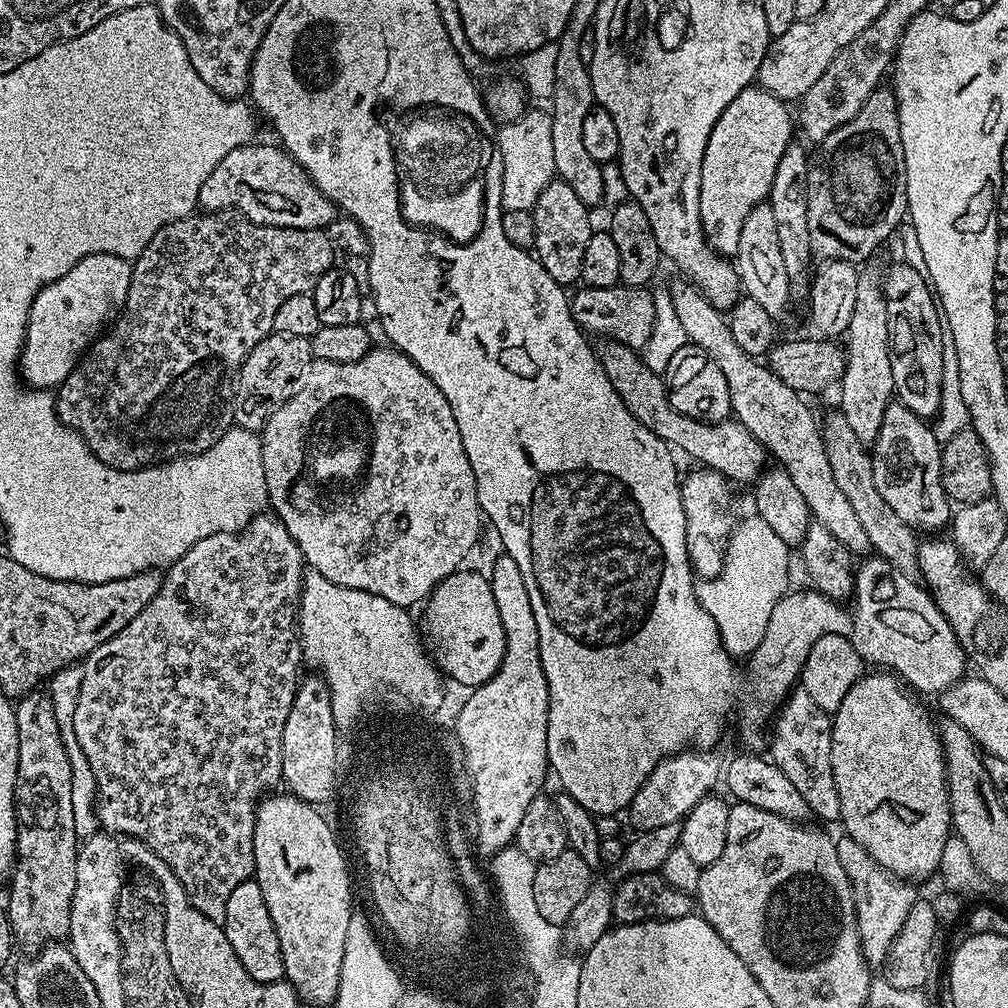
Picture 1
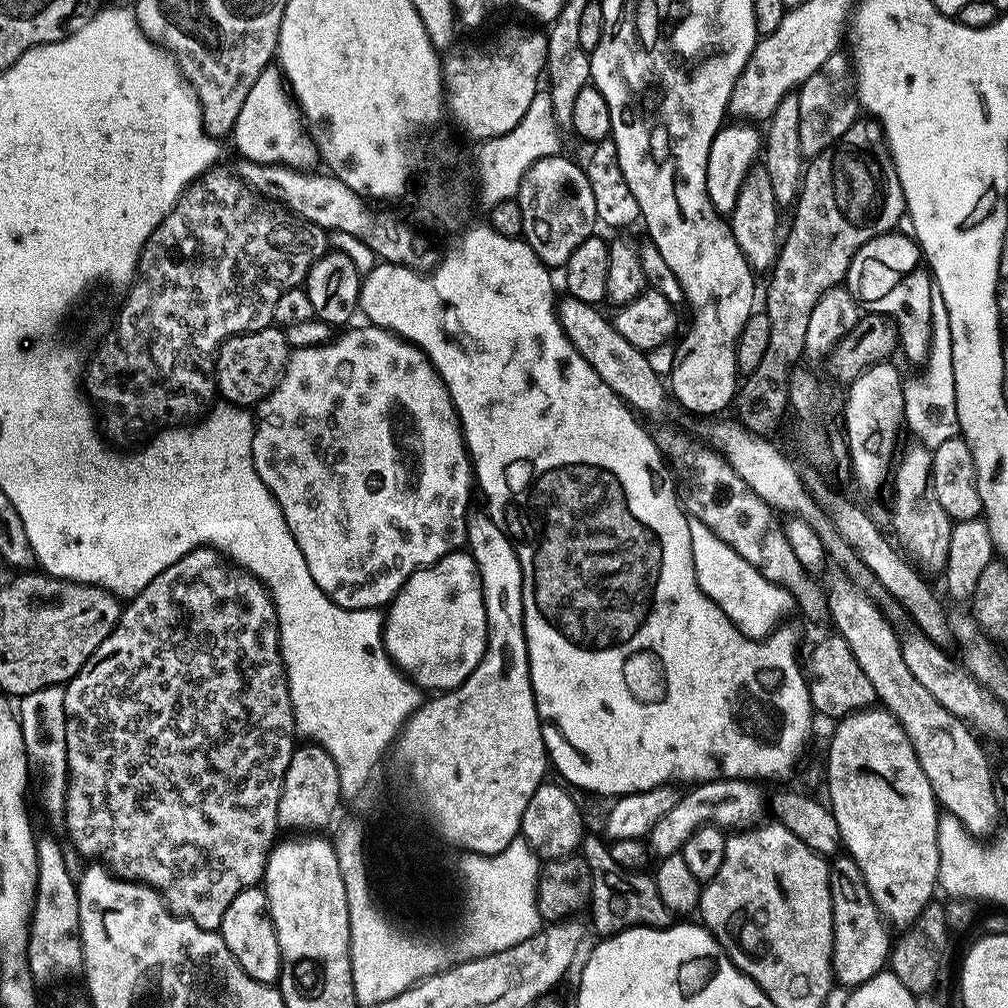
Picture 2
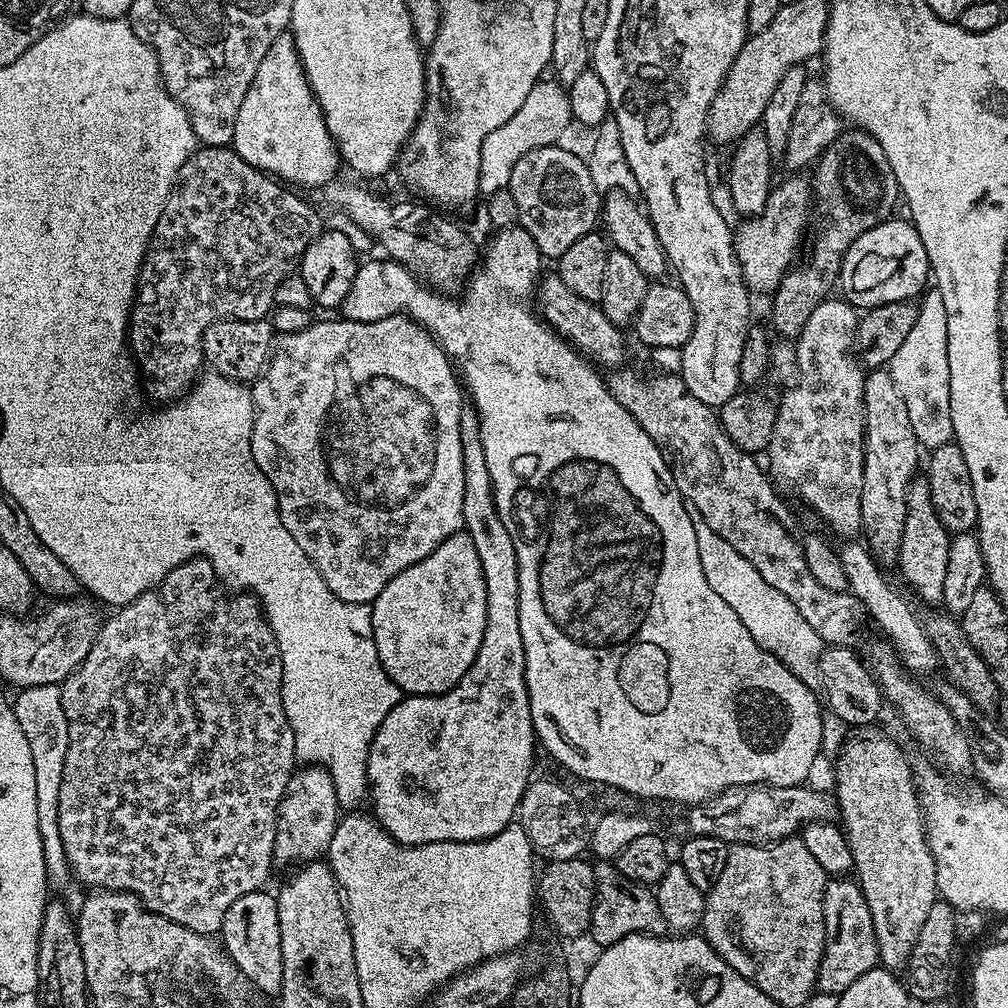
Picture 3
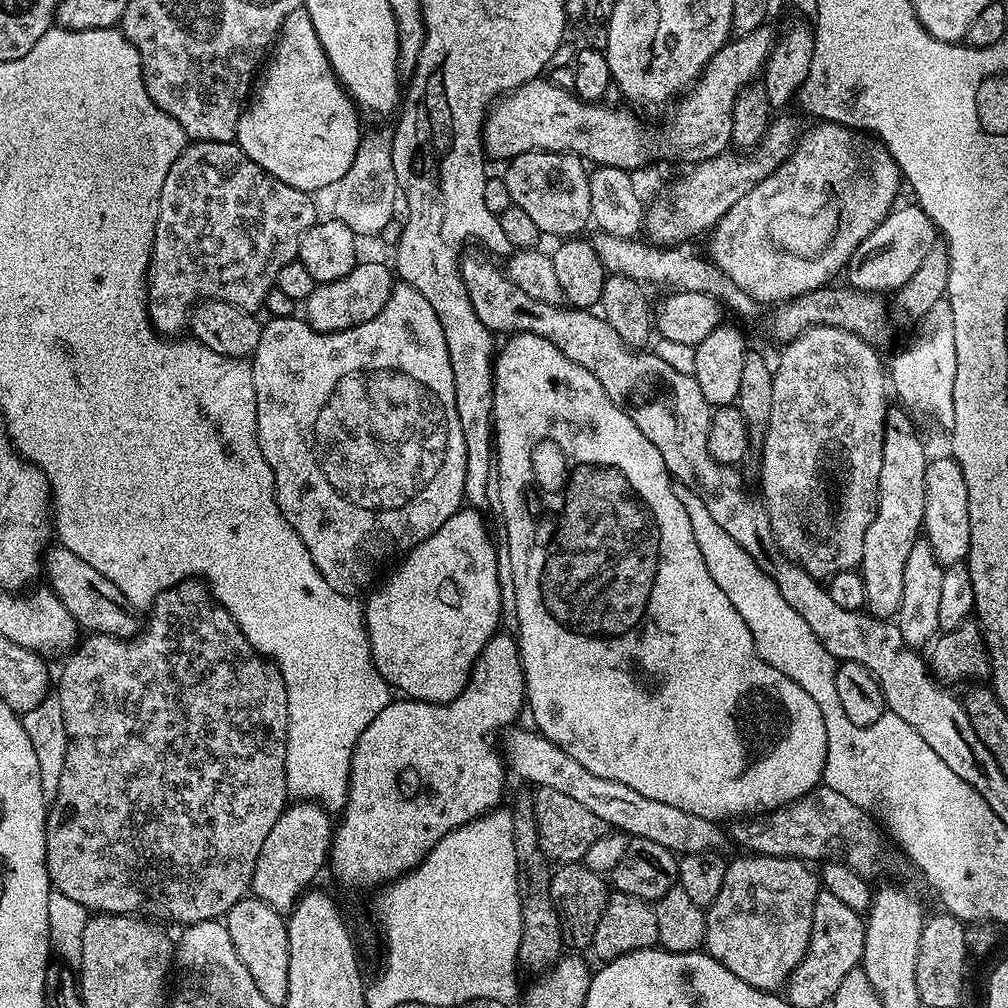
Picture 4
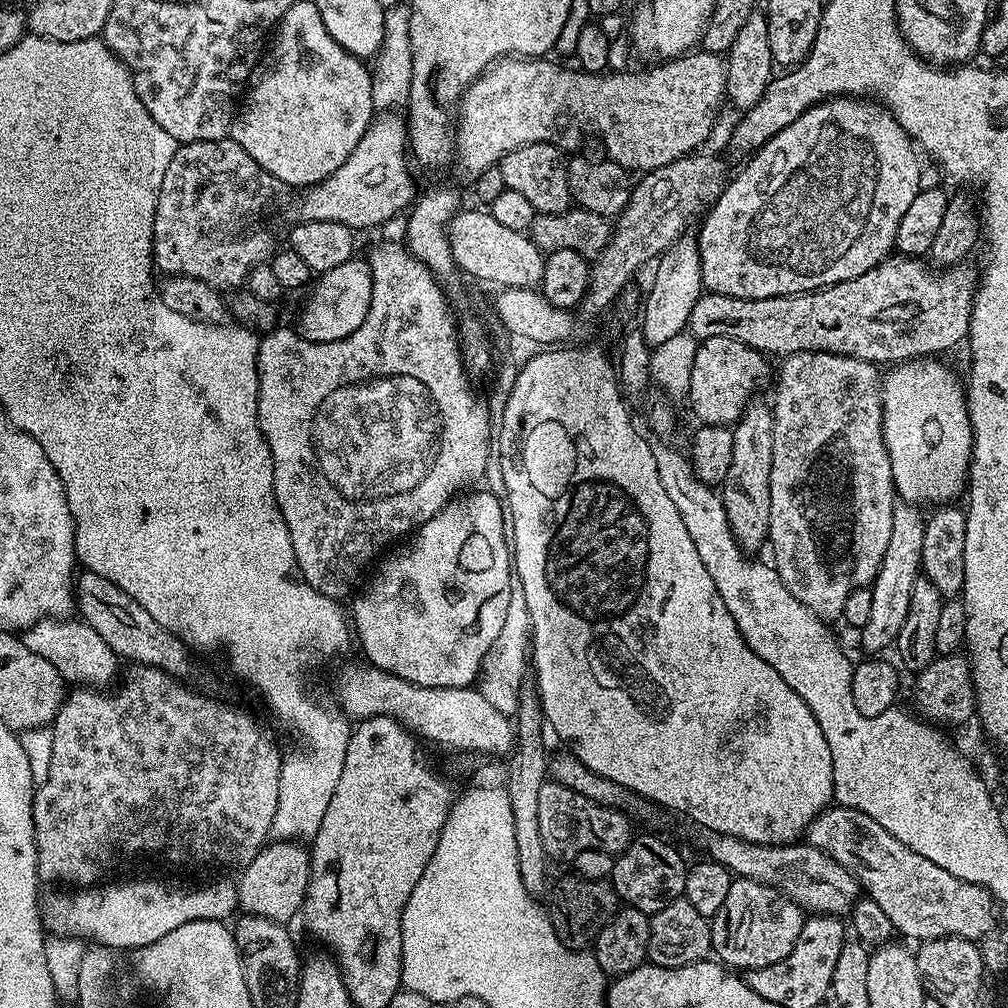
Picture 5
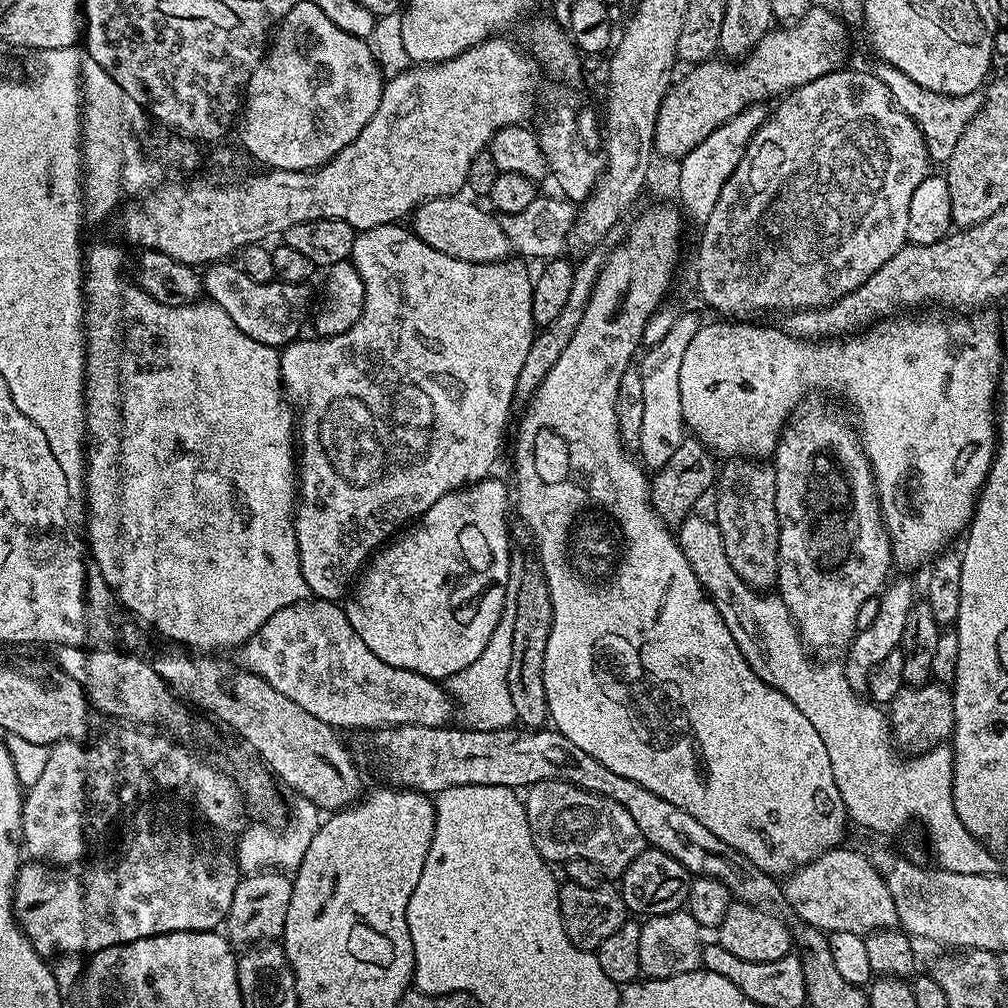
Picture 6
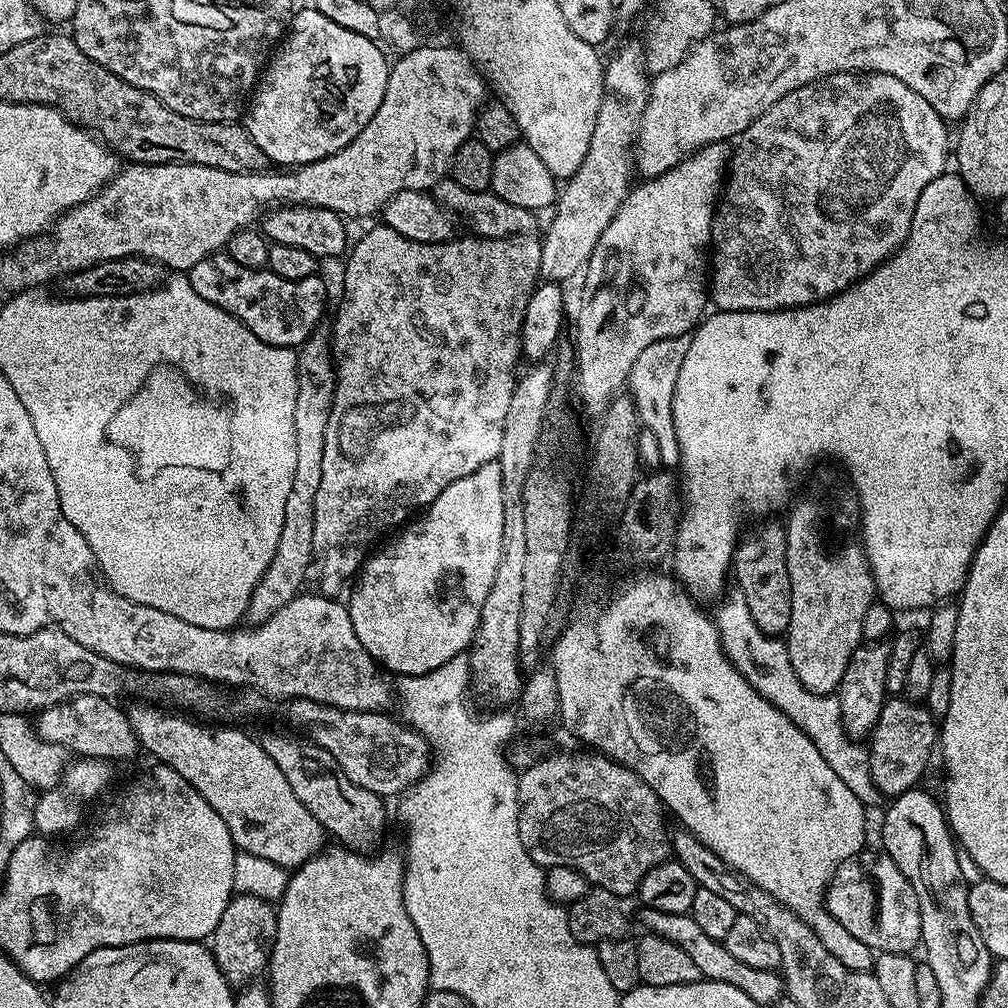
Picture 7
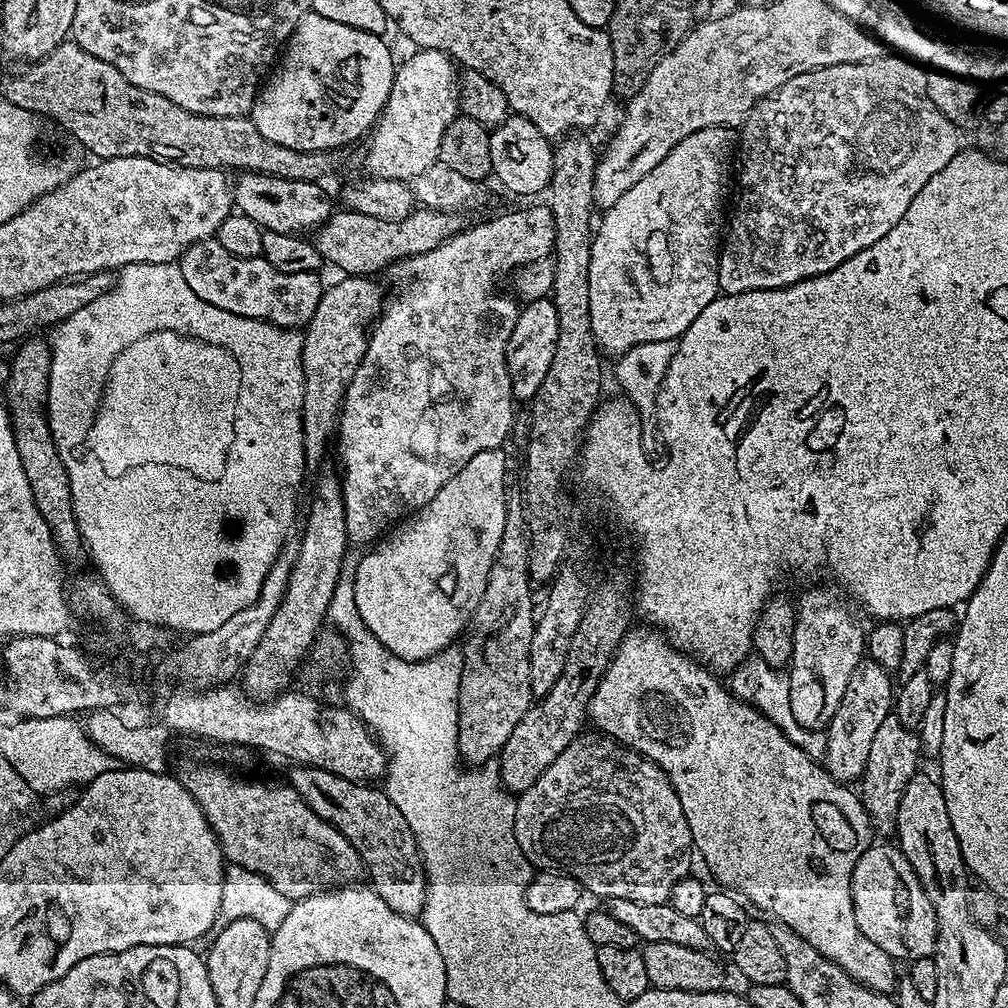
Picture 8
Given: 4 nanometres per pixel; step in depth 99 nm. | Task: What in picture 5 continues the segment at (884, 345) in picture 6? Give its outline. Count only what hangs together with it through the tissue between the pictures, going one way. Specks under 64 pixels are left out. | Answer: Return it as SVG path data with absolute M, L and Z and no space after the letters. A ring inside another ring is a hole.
M715 336L699 341L694 354L694 366L690 374L690 386L686 397L692 403L692 412L700 424L735 425L745 406L753 399L756 383L768 372L765 353L756 352L750 346L734 338ZM900 362L887 369L882 380L880 401L884 407L882 430L890 454L892 485L901 501L917 506L944 506L965 491L968 468L972 465L972 427L968 417L966 388L944 364Z

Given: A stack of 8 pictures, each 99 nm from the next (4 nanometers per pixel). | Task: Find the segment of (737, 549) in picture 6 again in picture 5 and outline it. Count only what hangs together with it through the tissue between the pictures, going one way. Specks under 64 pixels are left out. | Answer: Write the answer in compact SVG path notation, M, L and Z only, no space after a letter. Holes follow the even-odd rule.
M759 398L753 399L744 408L744 412L732 428L734 438L734 451L730 457L730 470L726 470L726 478L718 495L724 501L726 518L738 546L745 553L756 554L760 547L765 547L768 539L768 527L770 526L770 462L774 454L774 418L772 417L772 405L763 404Z

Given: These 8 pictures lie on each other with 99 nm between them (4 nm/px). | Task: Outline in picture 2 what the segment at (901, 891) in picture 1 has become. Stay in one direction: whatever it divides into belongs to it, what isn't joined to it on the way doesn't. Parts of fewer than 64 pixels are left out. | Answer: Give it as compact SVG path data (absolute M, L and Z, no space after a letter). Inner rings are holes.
M836 854L831 857L828 872L834 906L832 969L835 979L851 990L885 971L894 940L888 937L889 925L866 886L866 878L862 878L862 870L858 870L858 862L850 855Z

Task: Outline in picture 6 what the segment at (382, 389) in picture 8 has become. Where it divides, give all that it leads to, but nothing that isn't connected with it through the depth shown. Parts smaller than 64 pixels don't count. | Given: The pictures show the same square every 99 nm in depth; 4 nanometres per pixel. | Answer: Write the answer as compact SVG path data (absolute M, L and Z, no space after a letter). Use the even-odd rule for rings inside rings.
M400 222L383 224L382 226L374 226L373 228L365 228L357 231L350 259L366 286L366 302L362 306L362 318L358 318L358 322L354 322L354 326L350 326L350 330L346 330L346 334L311 338L312 340L297 338L292 343L284 345L280 352L280 382L282 391L289 405L295 406L297 404L300 407L300 414L298 410L298 499L294 504L294 519L292 521L292 528L296 531L298 576L302 581L303 587L305 584L312 591L309 593L315 599L330 600L333 602L339 601L341 599L339 596L342 595L341 597L343 597L349 591L354 577L365 567L366 561L371 557L372 553L377 551L389 538L395 537L409 521L413 518L418 518L426 510L430 510L430 506L434 506L434 502L438 502L438 498L450 494L456 488L463 488L469 484L475 484L477 480L485 479L491 473L488 471L491 470L492 463L495 462L496 455L500 452L500 439L503 438L504 427L508 424L508 411L511 410L512 404L514 405L514 401L516 400L518 374L522 374L522 362L526 362L526 353L529 352L530 346L532 345L532 337L538 331L538 325L532 320L532 281L534 276L531 271L528 273L527 266L529 265L523 259L505 258L503 260L495 260L494 262L486 262L485 264L455 260L454 258L450 258L450 254L442 254L439 250L434 250L434 246L426 246L426 242L422 242L422 238L418 238L413 234L411 227L405 226Z

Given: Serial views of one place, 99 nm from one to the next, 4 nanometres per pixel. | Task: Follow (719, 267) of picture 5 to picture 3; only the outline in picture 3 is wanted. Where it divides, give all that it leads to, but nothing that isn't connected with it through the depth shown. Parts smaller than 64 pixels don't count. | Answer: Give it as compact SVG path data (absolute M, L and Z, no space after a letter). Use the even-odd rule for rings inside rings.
M792 174L789 180L775 185L768 194L766 206L759 216L753 216L741 228L734 232L736 257L744 275L744 284L752 292L765 292L771 294L782 282L794 261L797 259L796 251L800 248L800 239L805 239L806 229L810 224L810 205L814 200L814 193L809 181L803 175Z

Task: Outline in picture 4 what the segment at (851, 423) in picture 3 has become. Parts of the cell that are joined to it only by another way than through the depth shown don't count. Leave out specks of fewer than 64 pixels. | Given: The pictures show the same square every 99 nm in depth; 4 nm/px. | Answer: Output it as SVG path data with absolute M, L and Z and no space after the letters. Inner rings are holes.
M813 326L798 338L787 341L783 345L784 353L780 361L775 361L772 377L774 378L774 395L770 410L770 422L764 435L762 451L764 457L760 460L760 492L764 502L764 509L768 512L770 526L774 530L774 538L778 542L780 551L787 554L794 563L802 566L806 574L815 580L827 582L839 572L850 572L860 567L863 546L866 543L866 530L876 513L876 499L880 493L880 475L882 474L882 446L884 445L884 423L890 407L890 376L886 371L886 364L880 361L877 349L868 341L850 330L842 330L834 326Z

